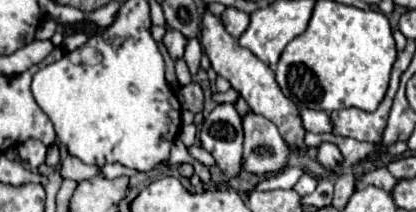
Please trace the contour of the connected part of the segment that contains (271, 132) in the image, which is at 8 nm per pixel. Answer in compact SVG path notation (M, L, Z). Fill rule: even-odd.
M255 112L243 116L245 148L243 168L255 176L279 172L289 166L291 150L271 120Z

